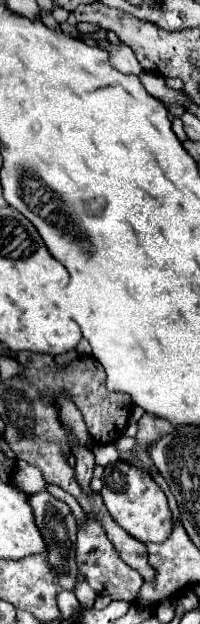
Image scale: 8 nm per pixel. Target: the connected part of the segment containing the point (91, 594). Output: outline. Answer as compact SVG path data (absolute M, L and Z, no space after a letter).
M81 576L79 582L77 582L77 586L75 586L75 596L77 596L81 608L93 608L93 602L95 602L95 598L97 598L97 592L89 586L87 578Z

